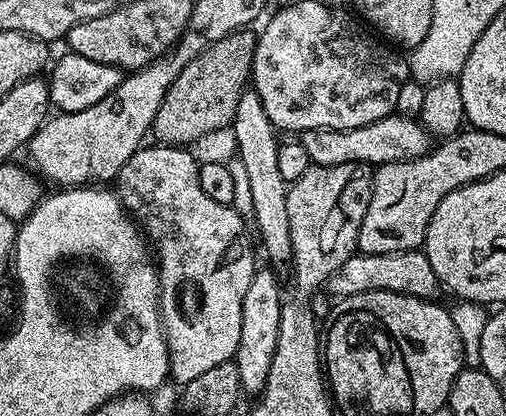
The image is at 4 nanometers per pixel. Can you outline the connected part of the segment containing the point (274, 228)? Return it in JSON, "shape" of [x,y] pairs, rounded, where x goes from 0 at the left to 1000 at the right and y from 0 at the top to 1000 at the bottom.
{"shape":[[[500,214],[482,219],[470,243],[468,272],[457,303],[468,344],[470,389],[484,399],[492,428],[494,478],[500,483],[502,543],[508,541],[522,599],[543,632],[569,635],[577,618],[577,572],[571,563],[571,502],[567,454],[555,413],[549,411],[547,358],[551,325],[532,291],[510,226]]]}

